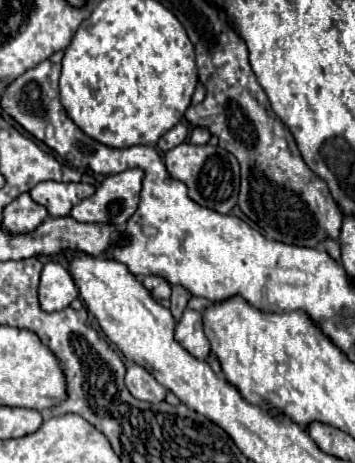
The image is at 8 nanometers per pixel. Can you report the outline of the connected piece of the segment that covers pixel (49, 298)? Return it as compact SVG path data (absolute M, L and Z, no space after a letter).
M48 261L42 269L38 295L40 295L40 307L52 313L66 309L78 297L78 291L70 273L60 263Z

